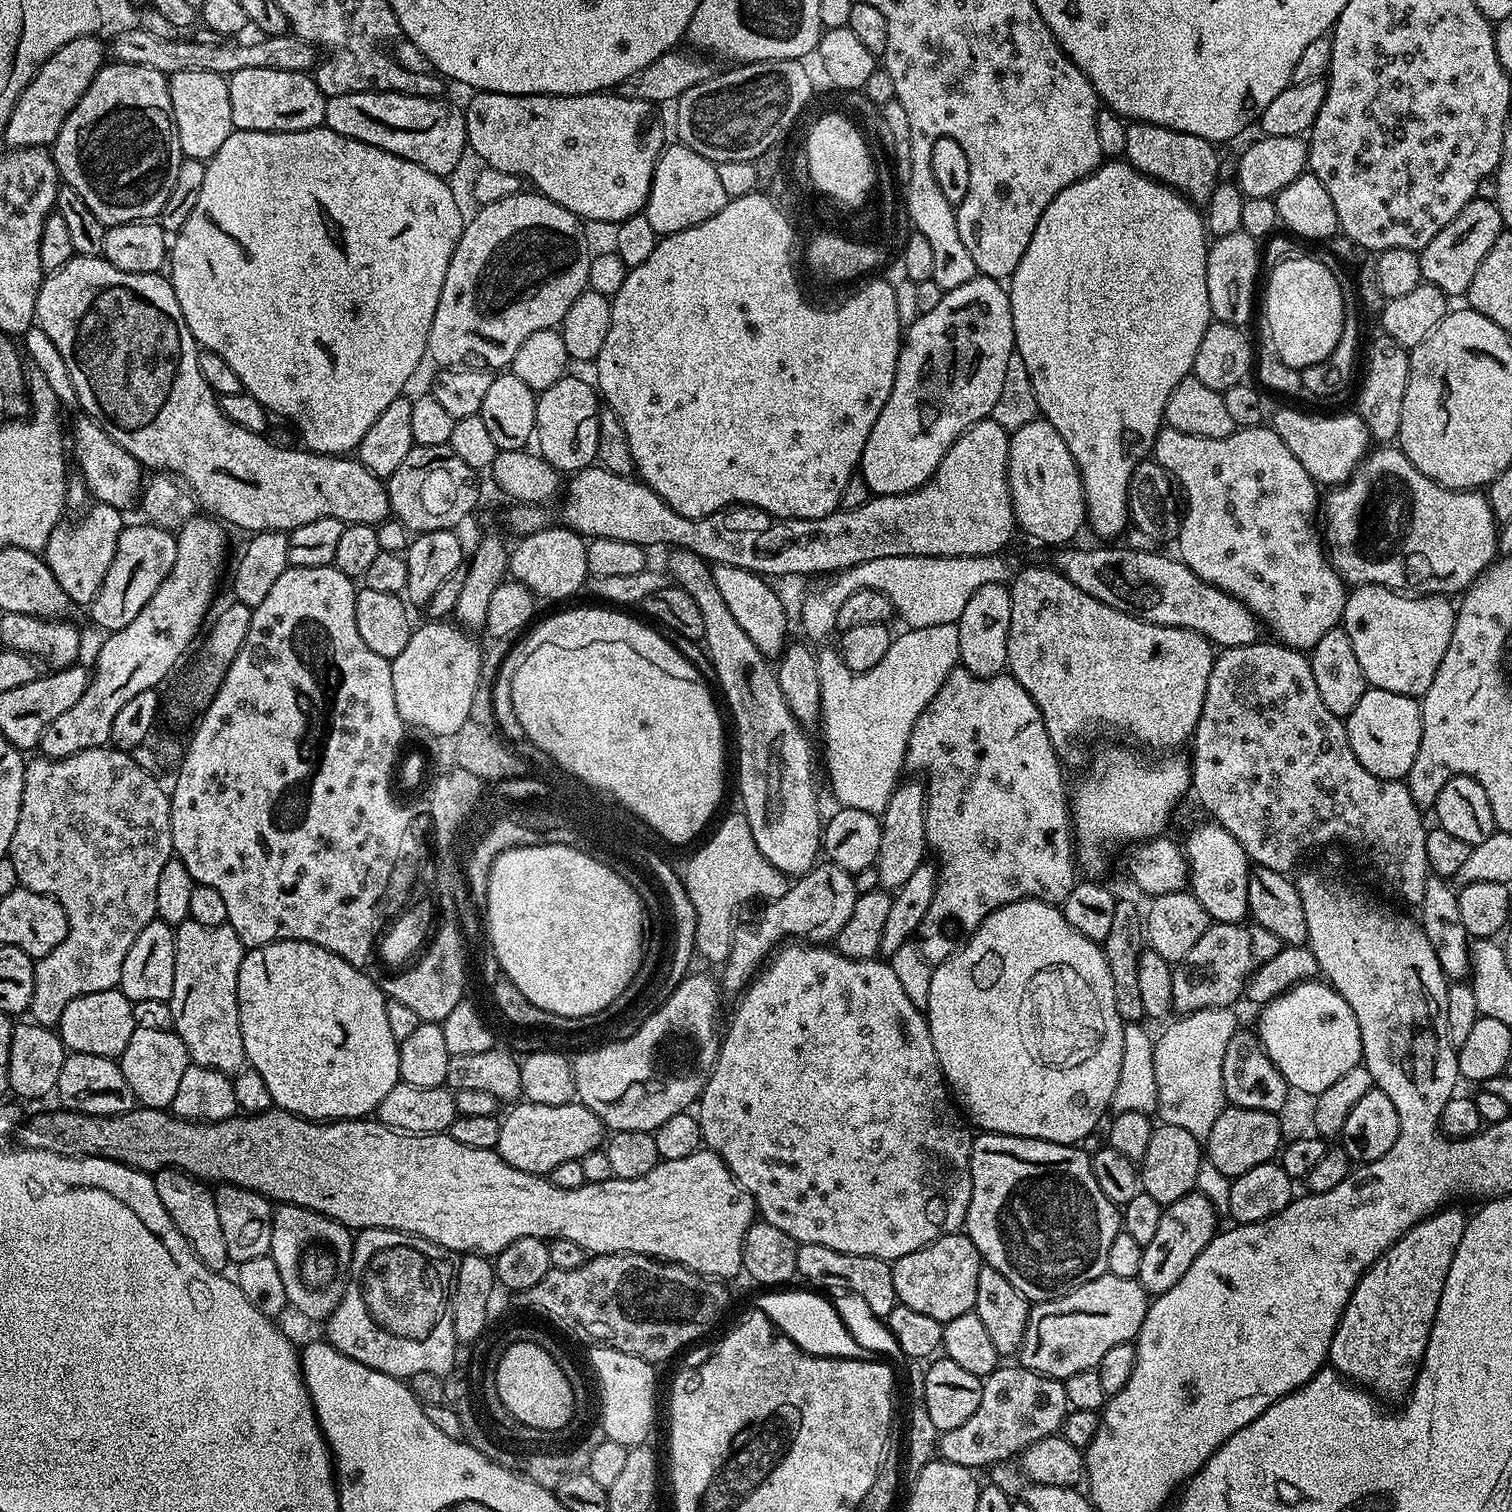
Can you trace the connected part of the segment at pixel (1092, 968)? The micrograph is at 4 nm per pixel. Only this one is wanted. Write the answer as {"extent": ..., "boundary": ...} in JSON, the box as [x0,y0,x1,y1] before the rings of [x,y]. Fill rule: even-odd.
{"extent":[926,900,1125,1146],"boundary":[[[1016,900],[989,914],[953,956],[933,967],[926,1019],[951,1095],[963,1115],[973,1125],[977,1124],[977,1129],[1076,1146],[1099,1126],[1104,1111],[1107,1113],[1111,1109],[1114,1086],[1118,1086],[1118,1070],[1122,1070],[1125,1021],[1120,1019],[1118,1006],[1114,1006],[1114,981],[1110,978],[1103,947],[1086,938],[1086,934],[1078,934],[1057,905],[1041,900]],[[1052,960],[1064,960],[1064,964],[1076,964],[1080,972],[1088,972],[1088,980],[1096,984],[1096,996],[1100,996],[1100,1012],[1104,1012],[1104,1020],[1108,1020],[1104,1044],[1100,1044],[1096,1060],[1088,1060],[1084,1068],[1072,1068],[1072,1072],[1036,1068],[1036,1064],[1024,1056],[1020,1036],[1012,1032],[1012,1024],[1016,1024],[1016,1000],[1020,1000],[1024,980],[1036,972],[1036,964],[1052,964]]]}

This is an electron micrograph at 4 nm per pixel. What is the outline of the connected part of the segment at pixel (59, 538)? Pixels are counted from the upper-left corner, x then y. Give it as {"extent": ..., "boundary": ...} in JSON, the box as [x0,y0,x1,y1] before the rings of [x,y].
{"extent":[42,502,126,606],"boundary":[[[96,502],[84,514],[76,525],[61,522],[50,534],[42,553],[54,578],[58,578],[58,586],[62,586],[64,593],[76,606],[91,605],[92,599],[98,594],[102,578],[106,578],[106,570],[110,570],[110,562],[114,562],[118,538],[126,526],[125,513],[114,506]]]}

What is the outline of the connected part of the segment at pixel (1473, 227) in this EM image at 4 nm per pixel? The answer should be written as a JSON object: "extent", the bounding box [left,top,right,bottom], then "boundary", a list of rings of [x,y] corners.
{"extent":[1418,199,1505,298],"boundary":[[[1491,199],[1471,200],[1466,206],[1462,206],[1462,210],[1458,210],[1458,214],[1454,214],[1454,218],[1450,218],[1450,222],[1446,222],[1446,226],[1442,226],[1442,230],[1438,230],[1438,234],[1434,234],[1434,238],[1425,248],[1420,249],[1418,255],[1421,281],[1433,284],[1449,298],[1463,297],[1470,282],[1474,282],[1478,266],[1482,266],[1482,258],[1490,254],[1494,242],[1503,231],[1505,226],[1502,214]]]}

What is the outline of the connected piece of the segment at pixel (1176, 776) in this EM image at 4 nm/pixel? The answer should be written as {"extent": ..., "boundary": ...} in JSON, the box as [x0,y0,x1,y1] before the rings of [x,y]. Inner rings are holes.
{"extent":[1070,748,1192,868],"boundary":[[[1108,748],[1105,752],[1100,753],[1096,761],[1088,768],[1088,773],[1081,778],[1076,784],[1076,789],[1071,789],[1070,792],[1070,819],[1072,821],[1072,831],[1074,833],[1075,843],[1078,845],[1078,860],[1081,865],[1089,864],[1090,867],[1096,868],[1100,864],[1100,851],[1103,850],[1104,844],[1112,844],[1115,840],[1128,840],[1127,842],[1139,842],[1141,840],[1153,839],[1165,831],[1164,827],[1168,824],[1168,819],[1172,816],[1172,811],[1176,808],[1176,803],[1183,798],[1184,795],[1189,795],[1192,786],[1192,766],[1187,759],[1184,760],[1180,754],[1164,754],[1161,760],[1143,760],[1140,756],[1135,756],[1131,752],[1133,749],[1128,748]]]}

